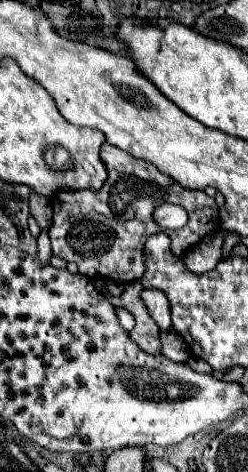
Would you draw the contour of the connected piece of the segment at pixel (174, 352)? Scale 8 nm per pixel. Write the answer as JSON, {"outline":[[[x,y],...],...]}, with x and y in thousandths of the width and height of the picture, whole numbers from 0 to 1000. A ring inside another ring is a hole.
{"outline":[[[653,701],[645,706],[649,744],[694,765],[750,765],[766,756],[766,744],[750,739],[750,722],[702,701]]]}

